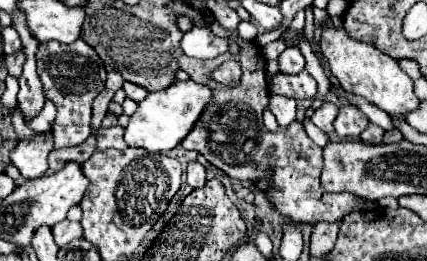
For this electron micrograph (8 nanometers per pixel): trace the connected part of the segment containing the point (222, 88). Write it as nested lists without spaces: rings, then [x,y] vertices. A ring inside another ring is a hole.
[[[236,31],[232,33],[232,37],[242,47],[238,55],[224,53],[218,59],[192,59],[184,55],[184,59],[180,59],[180,69],[184,69],[190,75],[190,79],[194,79],[196,83],[208,85],[214,93],[212,103],[208,105],[208,111],[204,111],[204,115],[200,117],[200,123],[196,123],[196,127],[190,131],[182,147],[202,153],[214,167],[222,169],[226,175],[240,179],[244,183],[258,181],[260,177],[266,175],[270,167],[272,181],[266,195],[270,197],[278,213],[282,213],[282,217],[286,217],[294,225],[300,225],[300,223],[316,225],[320,221],[338,223],[350,213],[368,211],[368,201],[356,195],[324,193],[320,185],[320,171],[322,171],[320,147],[306,135],[302,123],[294,121],[294,125],[290,125],[288,129],[282,127],[278,133],[266,131],[266,127],[262,125],[262,111],[268,103],[266,59],[258,55],[258,47],[252,41],[238,39]],[[228,59],[234,59],[242,65],[242,79],[234,87],[222,85],[210,77],[210,73]]]

